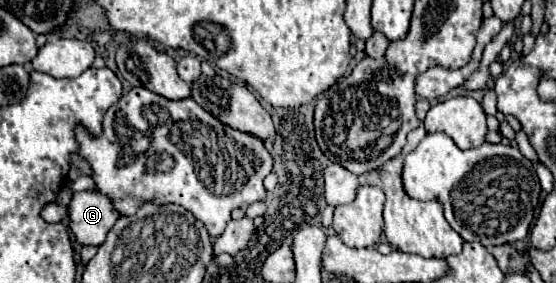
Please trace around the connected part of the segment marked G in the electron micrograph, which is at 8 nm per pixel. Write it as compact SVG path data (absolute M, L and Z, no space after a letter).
M97 191L75 193L69 203L69 229L81 245L101 245L119 217L109 197Z

